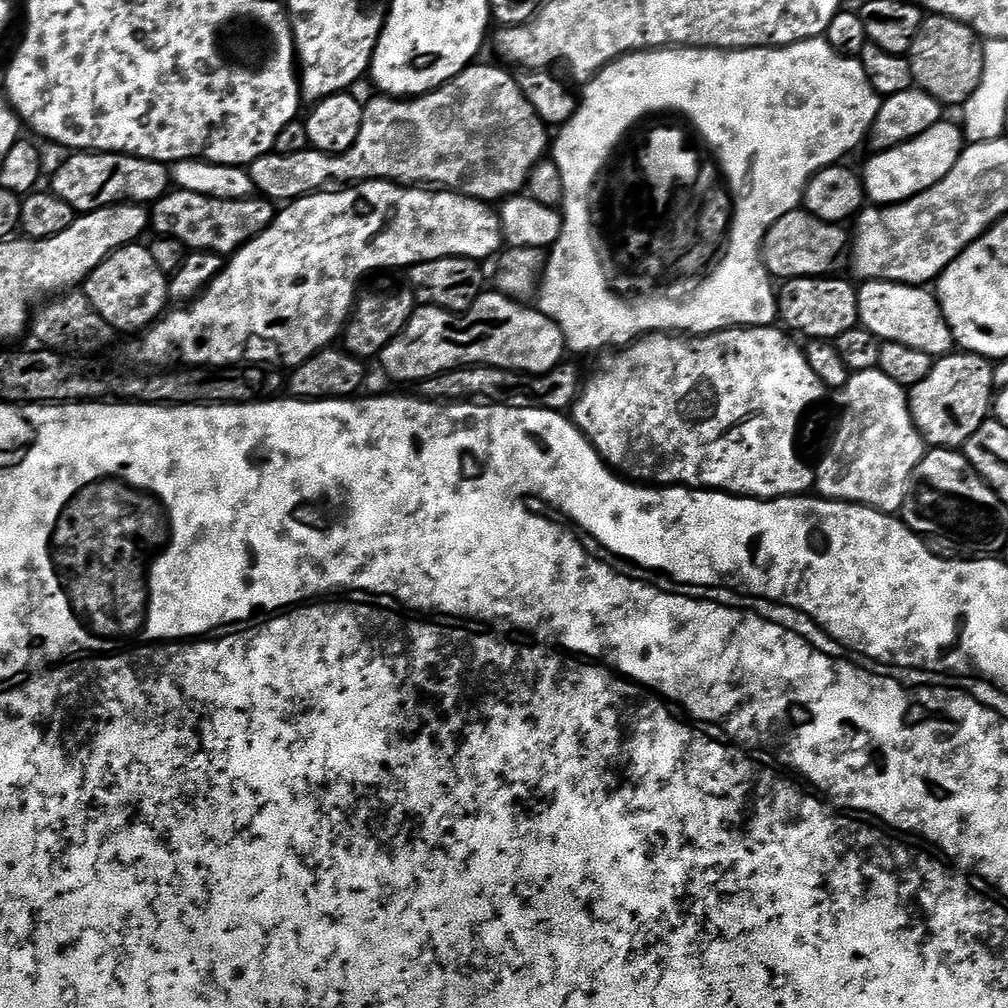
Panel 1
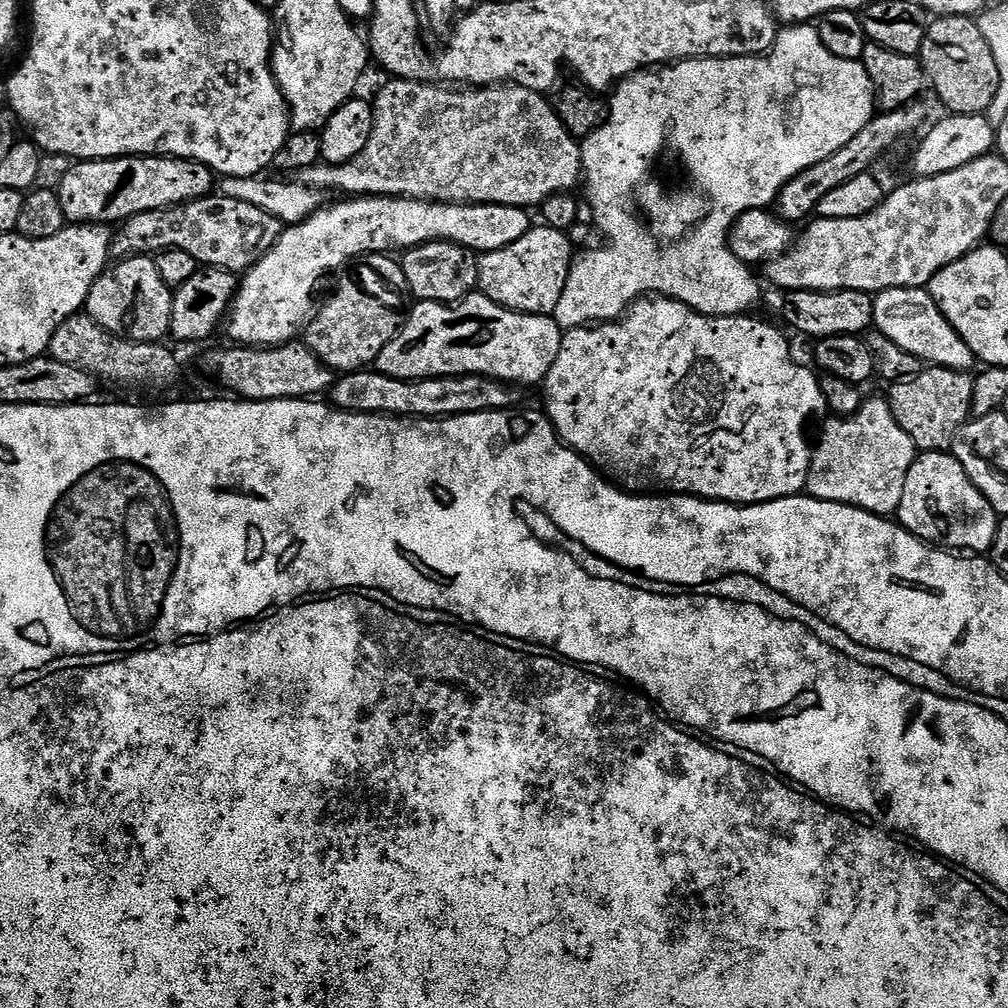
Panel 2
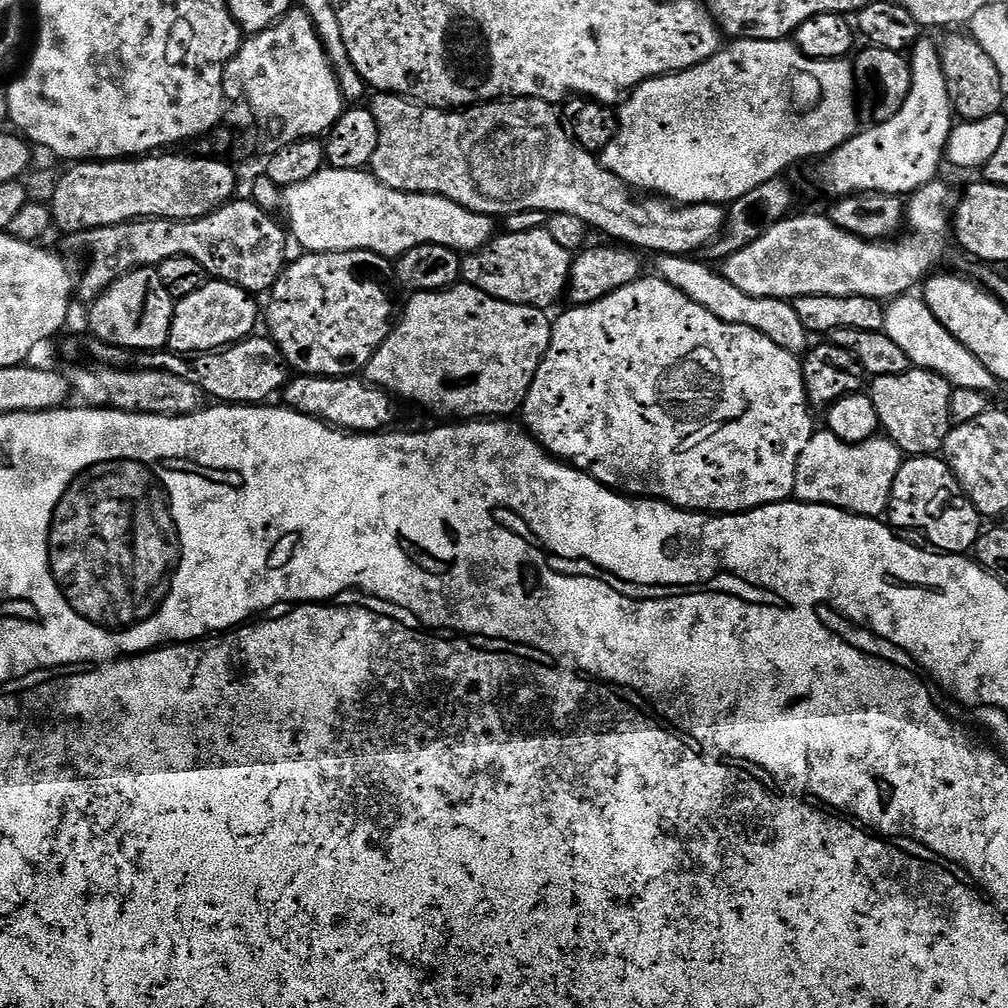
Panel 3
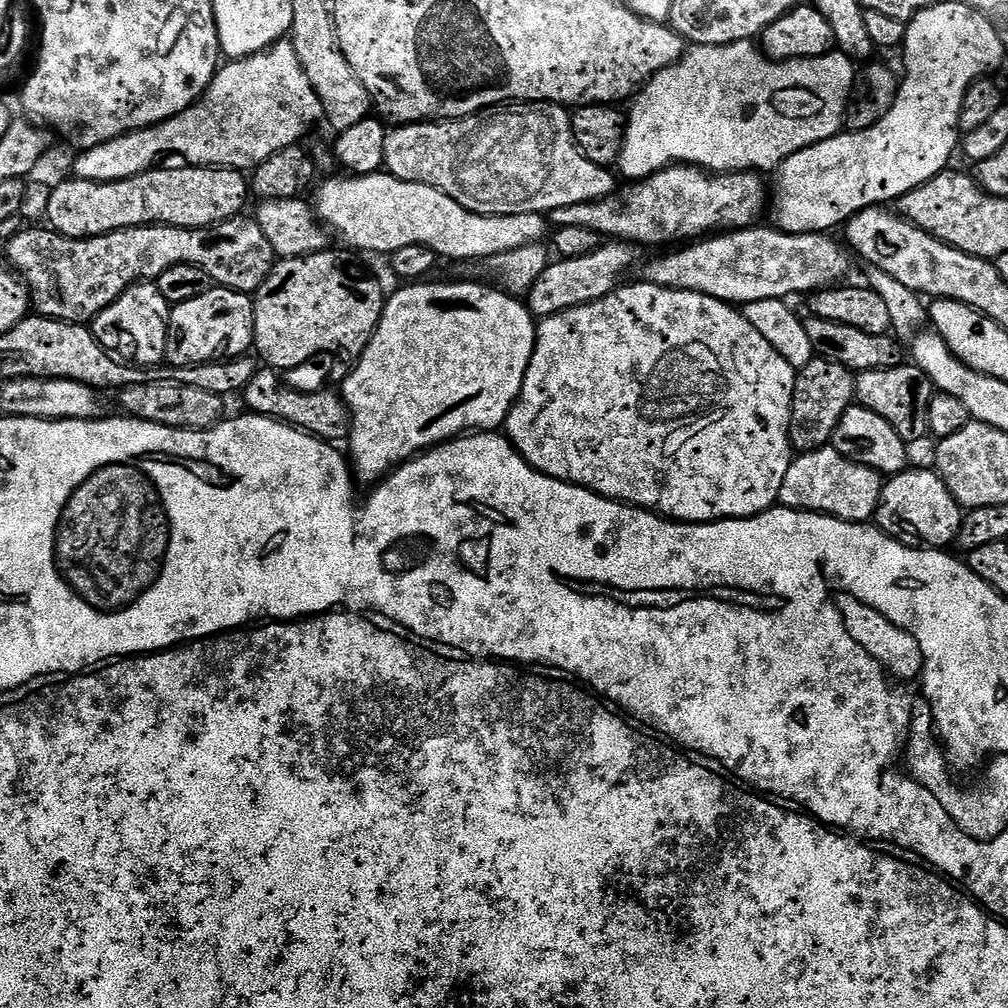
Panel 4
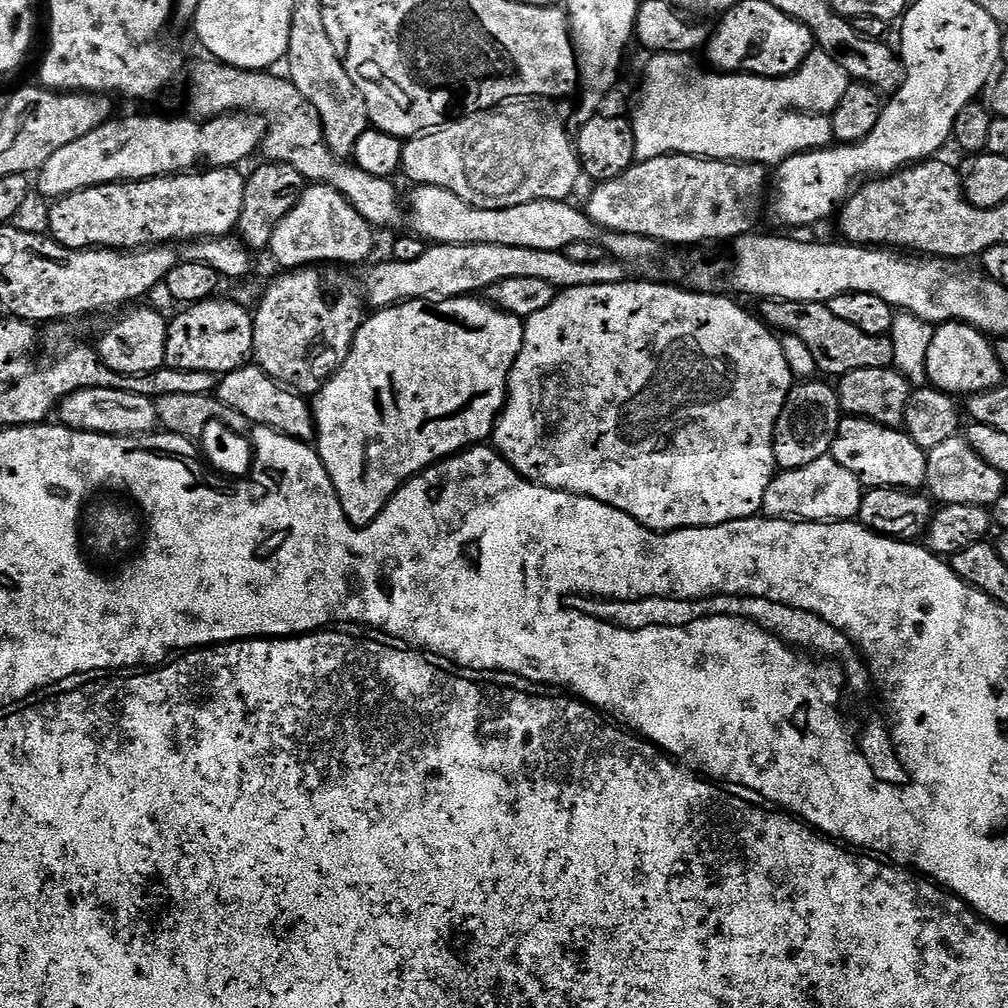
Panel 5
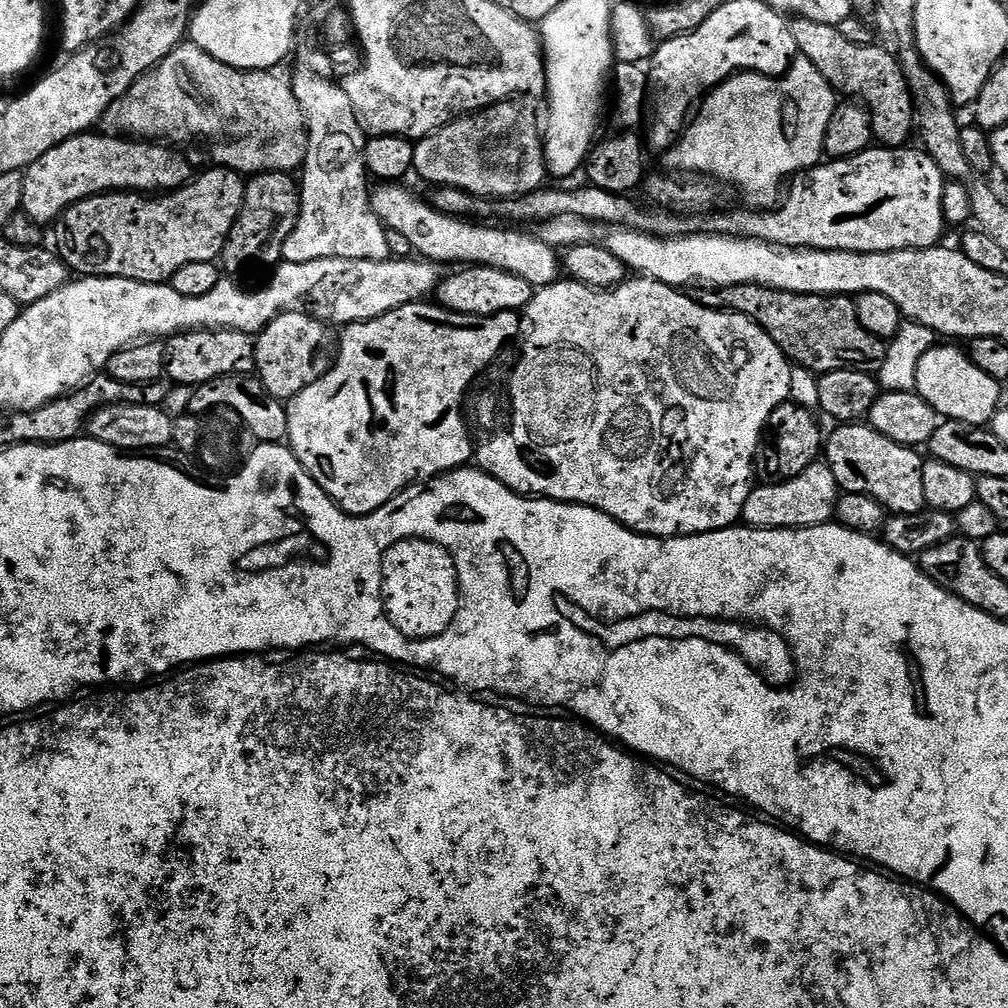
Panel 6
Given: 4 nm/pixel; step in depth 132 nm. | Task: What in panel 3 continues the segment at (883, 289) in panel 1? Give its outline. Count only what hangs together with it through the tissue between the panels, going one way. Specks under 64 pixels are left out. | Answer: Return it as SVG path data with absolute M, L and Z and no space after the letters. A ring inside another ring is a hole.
M905 294L895 297L887 305L882 330L887 336L894 338L894 342L898 342L902 350L906 350L909 361L915 367L945 376L953 388L995 393L994 390L998 387L996 376L990 374L990 370L986 370L986 366L982 366L982 362L978 362L978 358L974 358L974 354L970 354L970 350L966 350L962 342L953 338L946 326L942 326L938 318L934 318L934 314L930 314L919 295Z

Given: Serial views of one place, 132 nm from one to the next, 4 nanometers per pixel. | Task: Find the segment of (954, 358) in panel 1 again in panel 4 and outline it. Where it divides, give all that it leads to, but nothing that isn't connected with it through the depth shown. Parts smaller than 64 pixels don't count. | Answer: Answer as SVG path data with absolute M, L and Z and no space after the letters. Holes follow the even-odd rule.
M905 362L897 366L897 368L891 368L890 370L871 368L859 373L856 378L856 400L859 407L870 409L874 414L878 414L878 418L886 418L886 422L890 422L890 426L894 426L896 433L909 446L915 445L915 440L920 440L923 436L927 437L929 435L930 402L933 395L934 385L931 378L912 362Z

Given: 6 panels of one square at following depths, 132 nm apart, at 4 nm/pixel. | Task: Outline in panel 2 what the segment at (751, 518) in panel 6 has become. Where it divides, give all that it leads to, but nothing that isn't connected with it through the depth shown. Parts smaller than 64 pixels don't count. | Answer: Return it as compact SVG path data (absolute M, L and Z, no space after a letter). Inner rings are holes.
M865 399L853 416L832 418L832 421L825 426L824 437L821 438L820 445L818 443L815 445L812 454L812 465L808 471L807 495L816 500L849 504L851 508L875 512L877 516L891 517L899 513L902 486L906 486L906 474L910 474L910 466L916 461L917 455L916 444L910 438L910 434L906 434L906 430L898 426L887 399Z

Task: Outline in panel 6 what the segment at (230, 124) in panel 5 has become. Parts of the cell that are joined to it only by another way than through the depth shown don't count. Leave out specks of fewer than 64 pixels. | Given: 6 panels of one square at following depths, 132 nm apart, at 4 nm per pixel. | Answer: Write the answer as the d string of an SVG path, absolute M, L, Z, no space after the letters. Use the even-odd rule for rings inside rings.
M85 134L75 136L42 154L38 162L34 162L24 172L24 185L22 186L22 209L34 222L45 226L61 219L67 208L82 202L91 196L103 196L105 192L138 192L141 194L167 194L175 189L184 187L193 179L194 171L168 146L161 146L156 142L141 142L136 138L121 138L116 134Z

